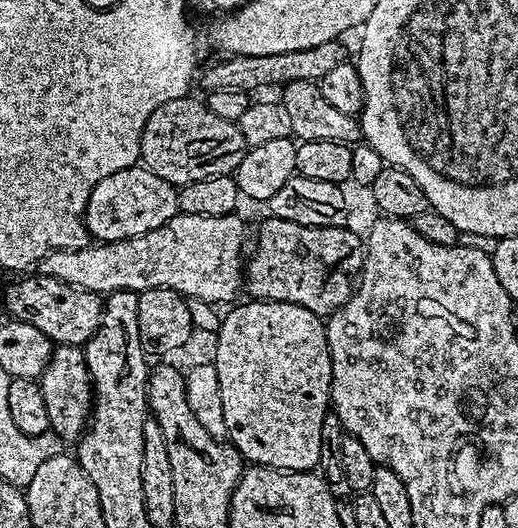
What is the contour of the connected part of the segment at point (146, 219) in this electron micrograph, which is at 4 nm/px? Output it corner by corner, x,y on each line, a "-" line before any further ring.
145,166
125,168
108,178
104,178
90,192
86,203
85,227
91,237
98,242
127,240
140,234
148,234
164,226
174,216
179,215
178,188
170,185
165,175
151,172

